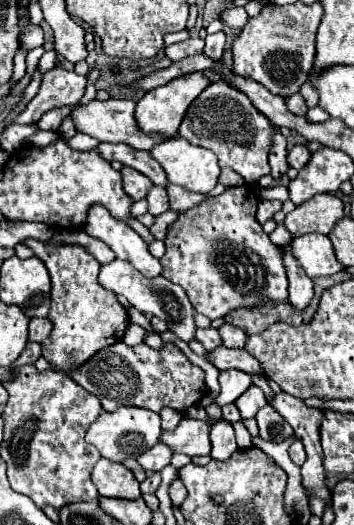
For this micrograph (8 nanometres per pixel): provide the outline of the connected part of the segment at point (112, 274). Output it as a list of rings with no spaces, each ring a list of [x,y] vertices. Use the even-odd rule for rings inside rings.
[[[115,259],[107,265],[101,265],[101,271],[99,271],[99,283],[105,287],[105,289],[111,289],[115,291],[117,295],[123,295],[135,309],[139,309],[141,313],[149,313],[149,315],[155,315],[163,321],[169,323],[169,329],[179,337],[183,339],[185,343],[189,343],[191,339],[195,339],[195,323],[193,323],[193,309],[191,309],[191,301],[187,299],[185,291],[163,279],[161,275],[159,277],[153,277],[153,279],[147,279],[145,275],[141,275],[129,261],[121,261],[121,259]]]

